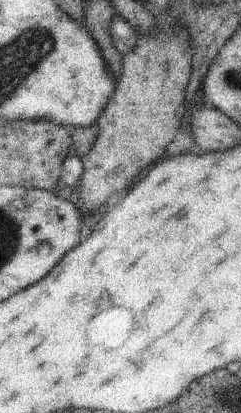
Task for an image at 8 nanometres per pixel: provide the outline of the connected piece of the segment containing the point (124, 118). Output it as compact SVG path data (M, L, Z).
M185 30L169 42L161 42L161 38L157 42L153 34L149 38L141 35L135 54L127 54L119 90L98 123L103 126L101 138L83 158L86 169L78 188L83 213L101 208L115 194L129 188L133 180L143 174L145 168L155 164L179 136L183 122L177 112L187 98L194 54L193 38Z

